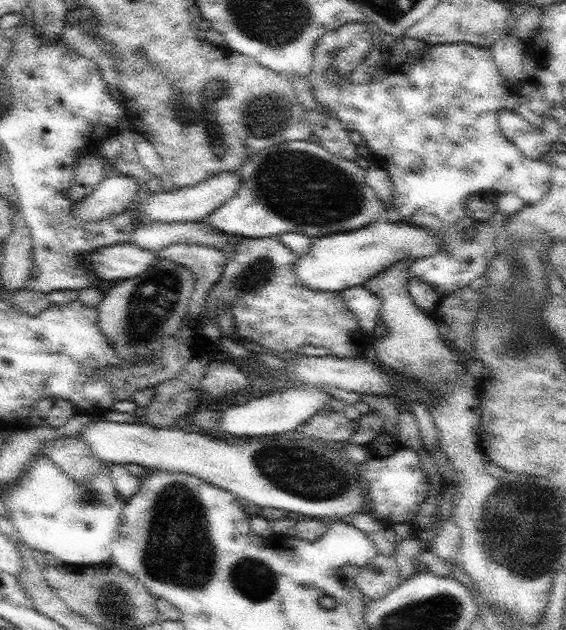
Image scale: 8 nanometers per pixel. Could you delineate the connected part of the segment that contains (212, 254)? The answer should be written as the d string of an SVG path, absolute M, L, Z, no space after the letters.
M175 243L164 250L167 259L182 265L194 272L196 285L192 295L188 313L200 317L208 293L220 280L227 263L224 250L206 244Z

